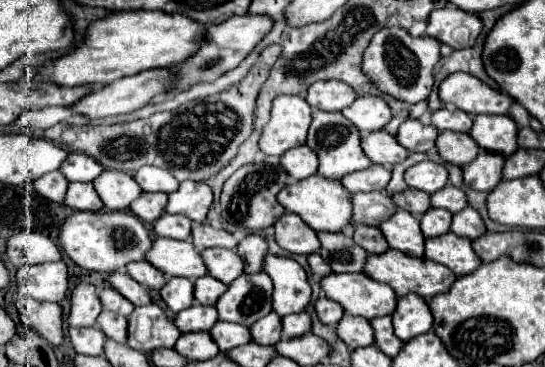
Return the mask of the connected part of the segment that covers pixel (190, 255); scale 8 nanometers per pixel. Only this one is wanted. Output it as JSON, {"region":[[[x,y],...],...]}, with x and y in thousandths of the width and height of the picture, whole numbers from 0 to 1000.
{"region":[[[286,649],[283,676],[272,687],[272,714],[297,736],[305,752],[341,747],[341,757],[360,763],[382,747],[371,698],[345,654]]]}

